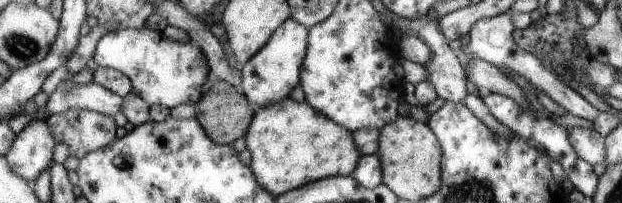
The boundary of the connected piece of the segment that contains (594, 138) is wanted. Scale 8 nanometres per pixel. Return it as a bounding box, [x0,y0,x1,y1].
[567,127,605,166]

